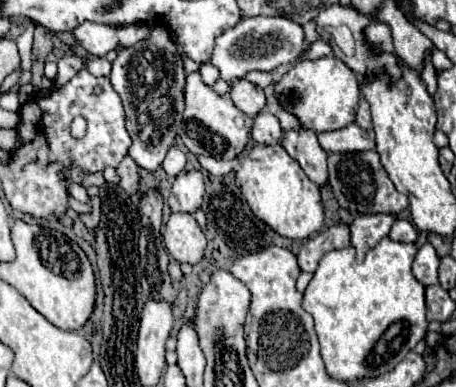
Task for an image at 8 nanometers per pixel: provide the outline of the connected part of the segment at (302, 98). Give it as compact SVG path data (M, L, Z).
M325 56L317 60L301 58L275 84L275 96L287 112L299 118L303 128L313 132L327 132L345 128L347 124L355 122L359 82L353 70L349 70L349 66L345 66L345 62L341 62L337 56Z

